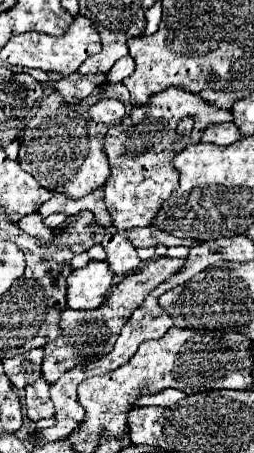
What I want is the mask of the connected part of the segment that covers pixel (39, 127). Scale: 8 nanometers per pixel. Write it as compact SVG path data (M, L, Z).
M53 91L39 103L35 117L19 137L19 163L23 171L31 173L45 189L65 193L69 199L85 197L109 179L109 163L103 153L103 137L109 125L99 125L89 119L89 105L89 101L65 103L61 95Z

